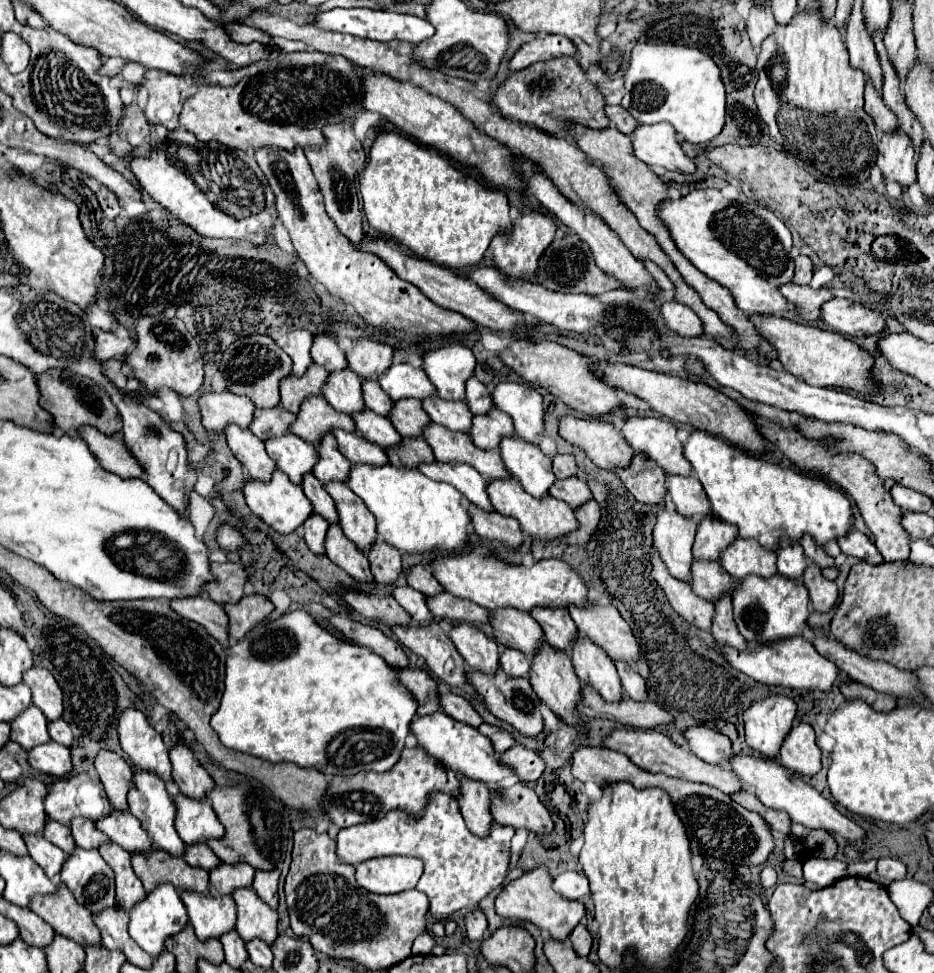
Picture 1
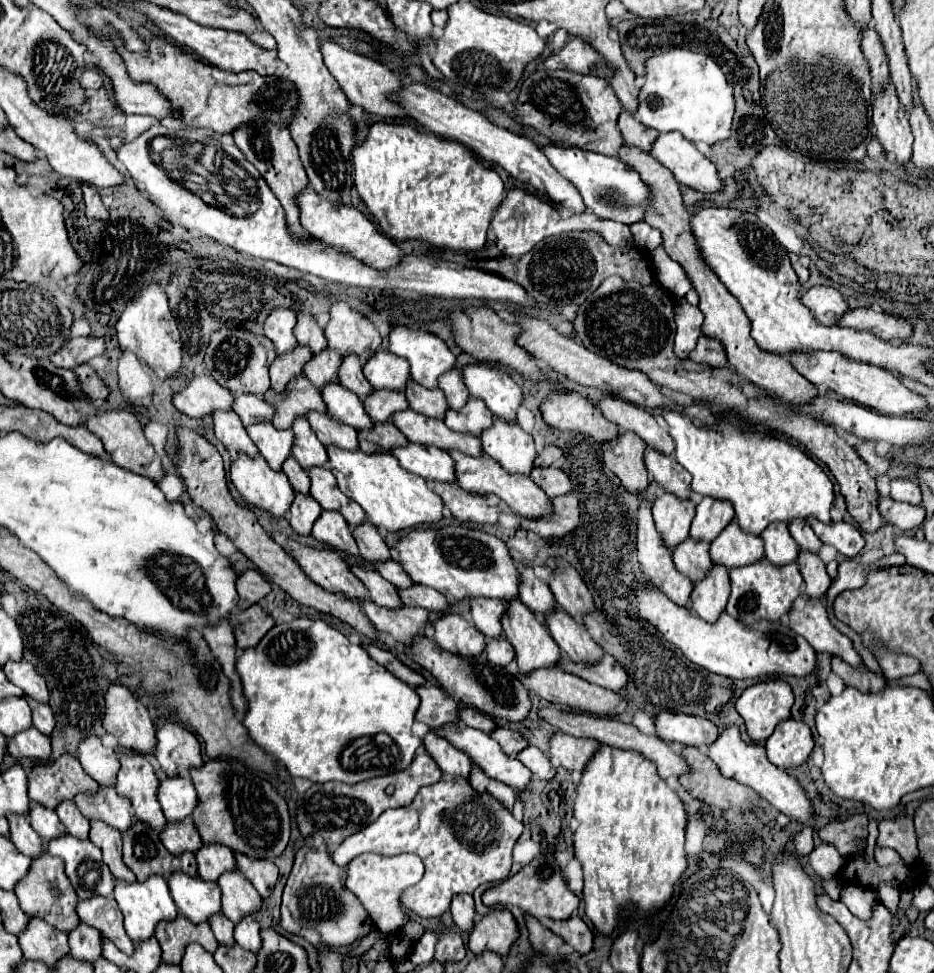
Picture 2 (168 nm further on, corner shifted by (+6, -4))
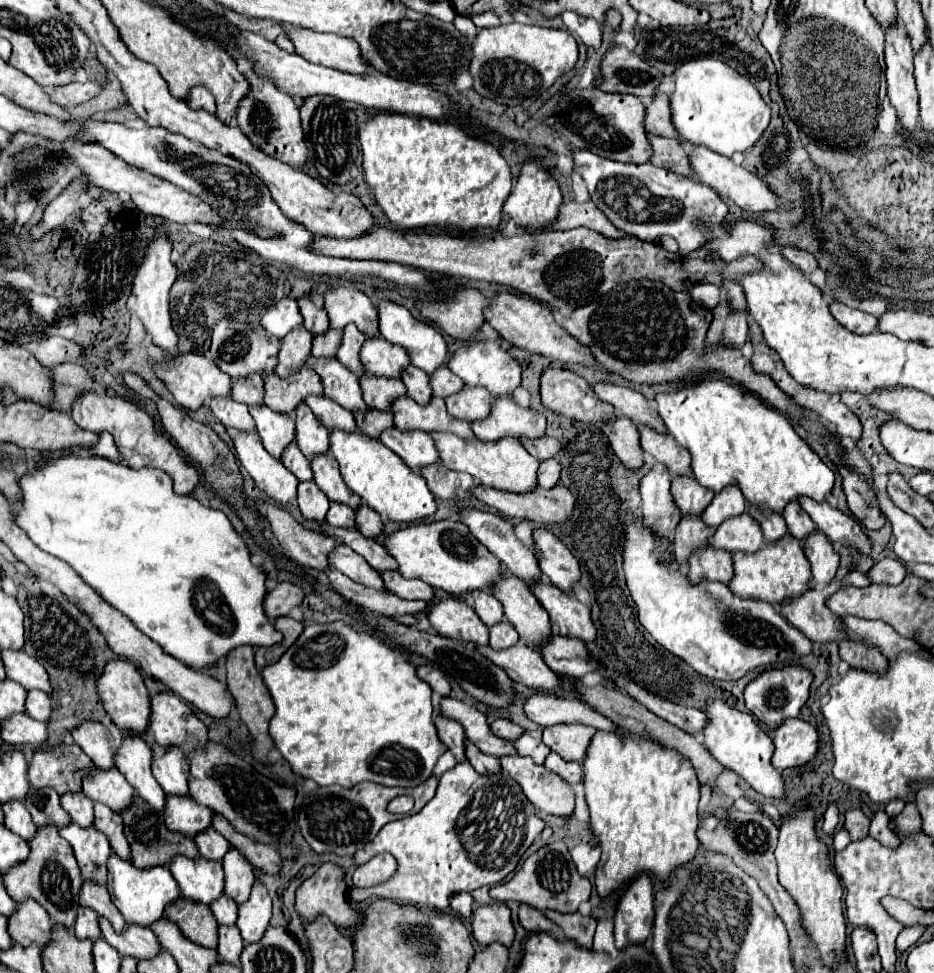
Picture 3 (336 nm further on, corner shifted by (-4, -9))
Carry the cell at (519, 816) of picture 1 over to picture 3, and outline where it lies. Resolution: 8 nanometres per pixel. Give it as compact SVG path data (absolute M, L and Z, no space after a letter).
M466 741L466 757L470 761L470 765L474 767L476 773L480 775L496 775L500 773L500 761L496 757L484 755L476 745L472 745L470 741Z

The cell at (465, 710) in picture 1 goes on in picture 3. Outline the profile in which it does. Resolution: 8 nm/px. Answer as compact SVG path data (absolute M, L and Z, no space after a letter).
M496 719L494 723L490 723L490 731L496 737L508 739L508 741L514 741L514 739L518 739L524 733L524 729L520 725L516 725L516 723L508 721L508 719Z

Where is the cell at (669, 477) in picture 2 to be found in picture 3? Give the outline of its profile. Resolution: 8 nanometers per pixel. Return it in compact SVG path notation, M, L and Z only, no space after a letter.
M642 427L640 429L640 445L658 463L666 465L666 469L672 477L686 477L692 473L688 451L680 449L680 445L676 445L676 439L672 435L660 435L652 429Z

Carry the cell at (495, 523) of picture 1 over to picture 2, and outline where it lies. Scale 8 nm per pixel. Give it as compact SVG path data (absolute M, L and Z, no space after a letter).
M434 482L434 492L444 500L450 512L462 522L496 524L501 510L507 510L505 503L497 496L474 496L474 492L462 490L458 484Z

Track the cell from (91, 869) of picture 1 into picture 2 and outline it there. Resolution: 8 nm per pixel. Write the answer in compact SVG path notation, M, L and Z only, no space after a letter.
M70 834L58 836L48 842L48 852L66 862L66 876L70 878L78 898L112 894L114 880L102 860L102 850L88 838L78 840Z

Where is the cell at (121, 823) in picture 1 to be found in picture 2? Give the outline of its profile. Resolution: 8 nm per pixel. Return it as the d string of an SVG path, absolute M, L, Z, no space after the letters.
M100 788L94 796L86 796L86 792L82 792L74 802L86 818L104 820L120 832L128 830L132 824L132 804L124 796L118 796L114 788Z

